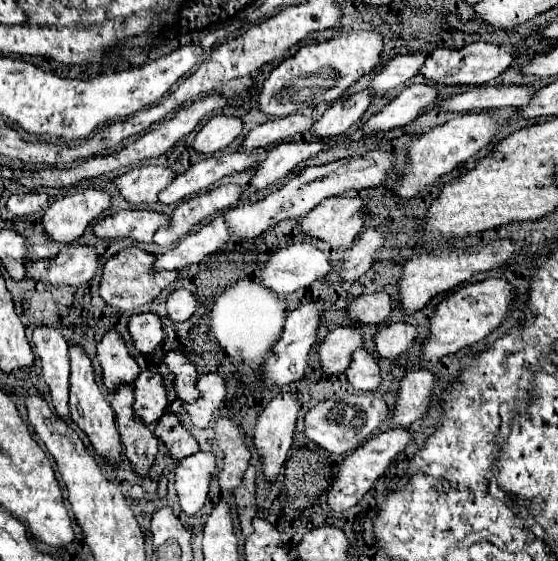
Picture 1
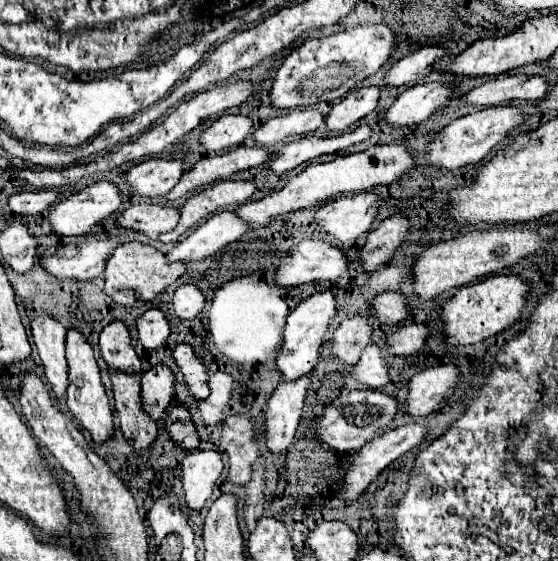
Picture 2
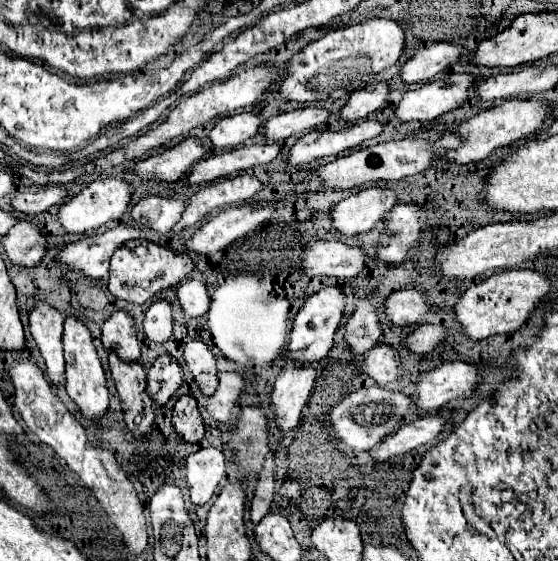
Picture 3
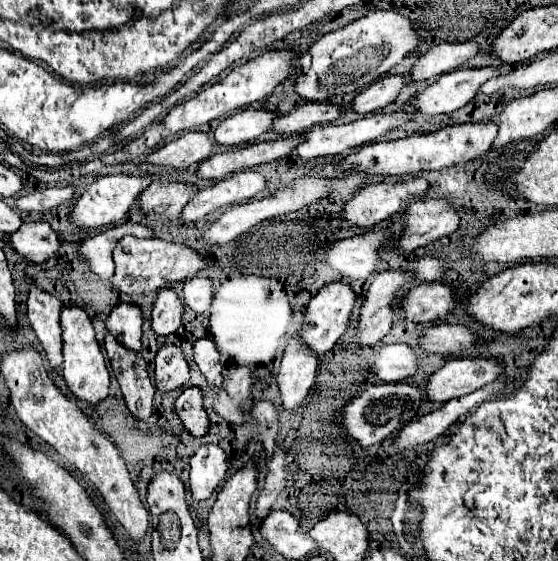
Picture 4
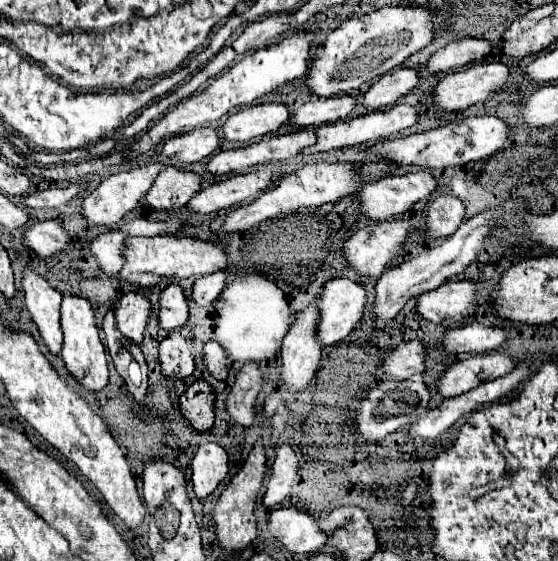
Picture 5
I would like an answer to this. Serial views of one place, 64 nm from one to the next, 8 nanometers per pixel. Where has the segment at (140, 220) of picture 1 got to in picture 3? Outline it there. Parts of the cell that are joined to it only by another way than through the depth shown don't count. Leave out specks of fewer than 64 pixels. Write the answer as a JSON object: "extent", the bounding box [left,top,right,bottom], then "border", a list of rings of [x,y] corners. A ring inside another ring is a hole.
{"extent":[130,194,186,234],"border":[[[150,194],[142,198],[136,206],[132,206],[130,216],[142,228],[150,228],[158,234],[168,234],[172,226],[180,220],[184,208],[186,208],[184,200],[176,200],[174,196],[166,198],[166,196]]]}

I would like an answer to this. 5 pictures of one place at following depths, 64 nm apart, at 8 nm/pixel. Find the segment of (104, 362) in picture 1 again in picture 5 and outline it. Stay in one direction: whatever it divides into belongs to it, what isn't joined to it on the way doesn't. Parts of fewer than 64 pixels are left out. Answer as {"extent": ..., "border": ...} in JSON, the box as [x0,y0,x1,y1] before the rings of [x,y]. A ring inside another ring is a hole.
{"extent":[114,294,152,344],"border":[[[124,294],[118,302],[114,302],[114,318],[116,328],[134,344],[142,342],[142,334],[148,322],[152,304],[140,294]]]}

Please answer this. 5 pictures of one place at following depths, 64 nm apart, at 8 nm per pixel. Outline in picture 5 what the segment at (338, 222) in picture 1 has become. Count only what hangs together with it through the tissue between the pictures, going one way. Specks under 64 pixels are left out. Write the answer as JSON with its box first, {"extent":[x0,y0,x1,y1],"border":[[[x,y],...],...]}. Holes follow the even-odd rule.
{"extent":[358,170,438,222],"border":[[[418,170],[418,172],[408,172],[404,176],[386,176],[380,178],[376,182],[368,182],[362,186],[362,190],[358,192],[358,210],[362,212],[362,216],[366,216],[368,220],[376,220],[376,222],[384,222],[390,220],[392,216],[398,216],[402,212],[406,212],[408,208],[412,208],[418,202],[424,202],[432,196],[434,188],[438,186],[436,178],[426,172],[426,170]]]}

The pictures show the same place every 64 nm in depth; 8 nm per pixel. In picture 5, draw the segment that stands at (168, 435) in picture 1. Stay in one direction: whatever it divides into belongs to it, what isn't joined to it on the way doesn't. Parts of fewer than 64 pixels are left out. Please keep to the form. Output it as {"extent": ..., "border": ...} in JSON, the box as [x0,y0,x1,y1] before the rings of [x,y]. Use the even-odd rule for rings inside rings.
{"extent":[180,380,214,432],"border":[[[196,380],[180,396],[180,414],[196,432],[206,432],[214,424],[214,390],[206,380]]]}

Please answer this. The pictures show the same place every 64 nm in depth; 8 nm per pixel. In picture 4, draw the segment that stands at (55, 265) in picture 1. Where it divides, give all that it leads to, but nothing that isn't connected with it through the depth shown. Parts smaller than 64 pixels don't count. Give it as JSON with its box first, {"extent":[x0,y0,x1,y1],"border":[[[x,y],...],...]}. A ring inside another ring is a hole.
{"extent":[78,222,152,280],"border":[[[124,222],[120,226],[108,228],[96,236],[88,236],[78,246],[80,258],[90,266],[90,270],[100,276],[102,280],[110,280],[114,274],[114,262],[112,262],[112,250],[124,236],[136,236],[136,238],[152,238],[152,230],[142,224]]]}

